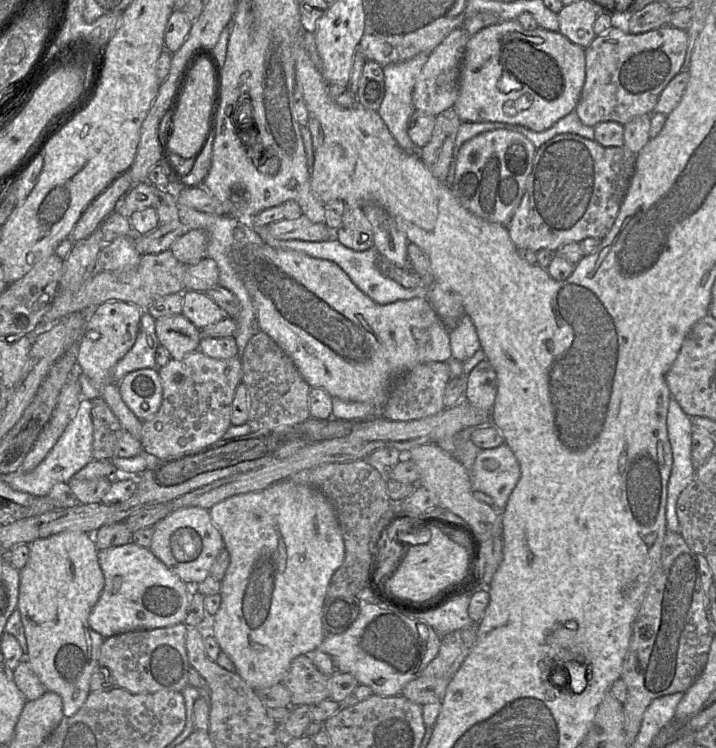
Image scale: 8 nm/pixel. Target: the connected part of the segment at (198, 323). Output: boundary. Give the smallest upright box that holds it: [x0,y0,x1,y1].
[182,290,225,330]

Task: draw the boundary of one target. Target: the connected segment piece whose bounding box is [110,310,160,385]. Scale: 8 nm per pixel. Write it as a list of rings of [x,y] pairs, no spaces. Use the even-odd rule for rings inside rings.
[[[146,310],[142,311],[140,328],[134,345],[111,372],[111,381],[118,385],[124,376],[132,371],[157,367],[155,353],[160,342],[156,335],[155,319]]]

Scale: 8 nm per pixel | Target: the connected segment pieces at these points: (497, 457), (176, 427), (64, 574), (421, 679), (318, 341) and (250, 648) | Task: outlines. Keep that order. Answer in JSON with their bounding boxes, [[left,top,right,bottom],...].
[[471,443,519,510],[140,349,242,460],[17,531,105,717],[400,675,449,706],[235,244,451,410],[209,479,345,690]]

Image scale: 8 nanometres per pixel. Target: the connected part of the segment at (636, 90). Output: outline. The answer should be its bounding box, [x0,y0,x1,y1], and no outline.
[575,25,687,127]

